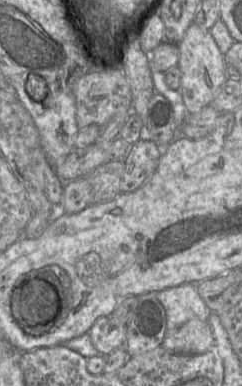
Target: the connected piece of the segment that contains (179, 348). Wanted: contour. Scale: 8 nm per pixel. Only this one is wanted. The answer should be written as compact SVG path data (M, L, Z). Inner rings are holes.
M192 318L177 330L167 332L162 346L177 354L202 354L214 346L214 335L208 321Z

